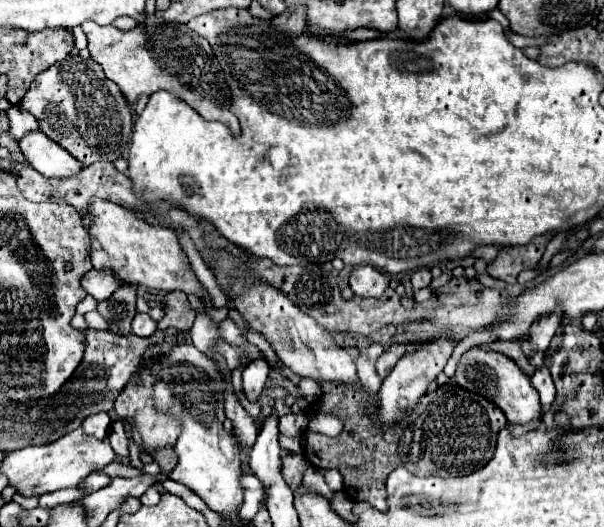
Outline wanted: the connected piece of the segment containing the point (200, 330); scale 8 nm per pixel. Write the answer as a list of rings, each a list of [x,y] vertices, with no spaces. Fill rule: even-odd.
[[[196,314],[194,326],[188,330],[188,336],[190,336],[190,342],[202,352],[210,350],[212,342],[220,338],[216,332],[216,322],[212,322],[206,314]]]

